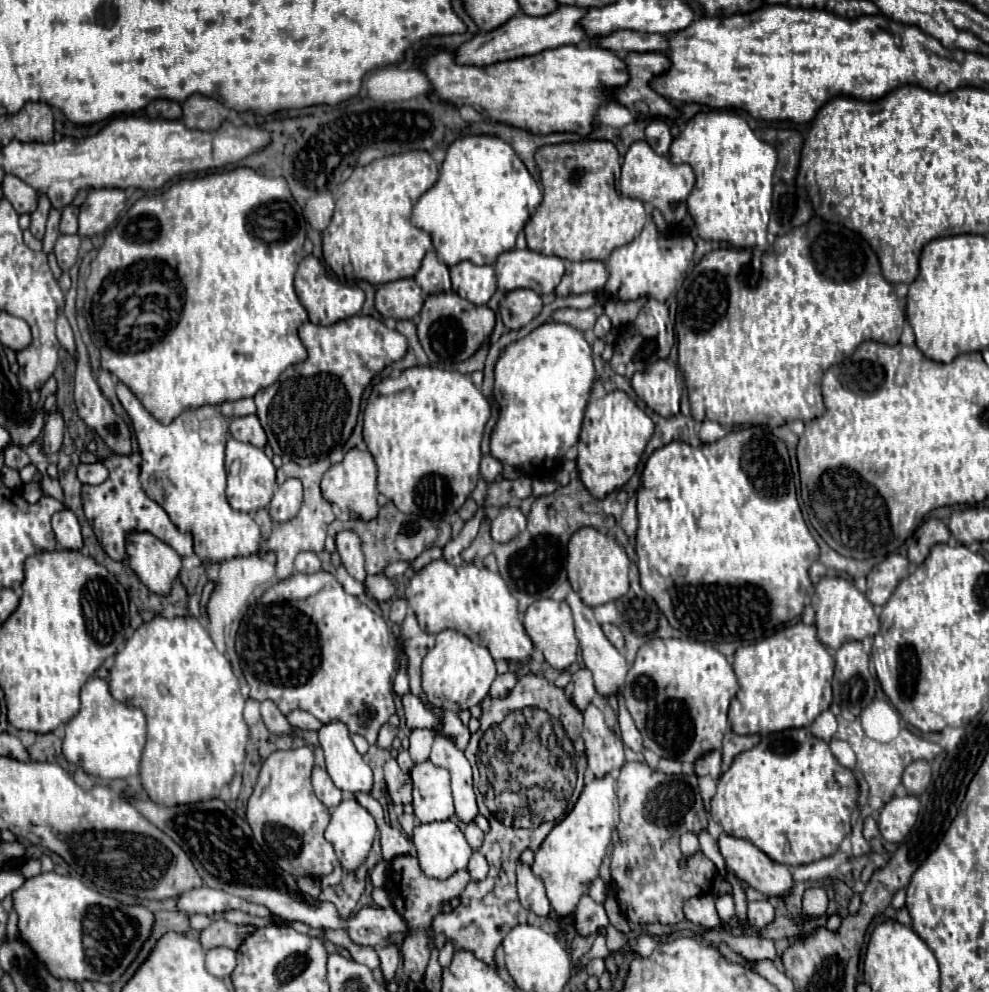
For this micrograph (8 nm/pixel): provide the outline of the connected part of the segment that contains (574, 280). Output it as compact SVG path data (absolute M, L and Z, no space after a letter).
M585 260L585 262L567 262L565 276L555 288L555 296L567 294L587 294L599 292L607 282L607 270L603 262Z

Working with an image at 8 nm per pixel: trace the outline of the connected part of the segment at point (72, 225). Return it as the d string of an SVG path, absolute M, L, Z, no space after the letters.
M65 206L63 208L61 224L59 224L61 234L77 234L77 216L79 216L77 206Z

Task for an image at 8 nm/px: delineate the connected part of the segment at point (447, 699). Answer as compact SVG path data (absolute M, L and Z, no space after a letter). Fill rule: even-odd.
M443 630L437 634L437 644L423 658L421 672L423 692L427 700L433 706L441 704L441 708L451 712L461 712L477 706L489 694L489 686L497 676L495 660L491 658L489 650L471 642L465 634L457 630Z

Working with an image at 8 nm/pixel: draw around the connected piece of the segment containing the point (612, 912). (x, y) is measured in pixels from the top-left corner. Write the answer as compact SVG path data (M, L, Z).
M607 892L605 910L607 910L607 916L609 916L611 924L613 924L617 930L621 930L623 934L627 934L627 932L631 930L631 928L629 928L629 922L627 922L627 918L623 916L623 912L621 912L621 908L619 908L617 900L615 900L615 894L613 894L613 892Z

